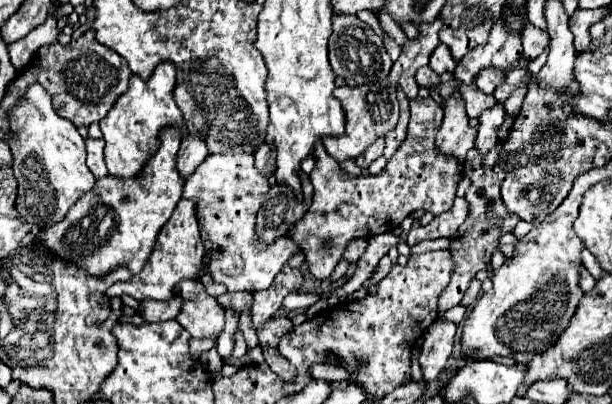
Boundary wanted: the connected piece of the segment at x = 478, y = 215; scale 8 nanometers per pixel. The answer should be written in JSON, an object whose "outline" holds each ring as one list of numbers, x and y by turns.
{"outline":[[497,142,485,156,479,154,477,148,467,152,467,158,465,158,465,164,463,164,463,172,471,180,471,186,465,192,465,198,467,198,467,204,469,204,469,214,467,214,465,222,459,226,455,238,449,244,449,252,453,256,455,268,453,268,453,274,451,274,451,280,449,280,447,288,439,296,439,314,443,314,445,310,449,310,449,308,453,308,453,306,457,306,461,302,463,292,467,290,473,274,479,272,479,270,487,270,489,268,491,254,499,246,497,244,499,236,511,232,515,228,515,224,519,222,519,216,511,214,505,208,505,204,501,200,501,194,499,194,499,178,493,172,495,162,499,160,499,152,501,152,501,142]]}

